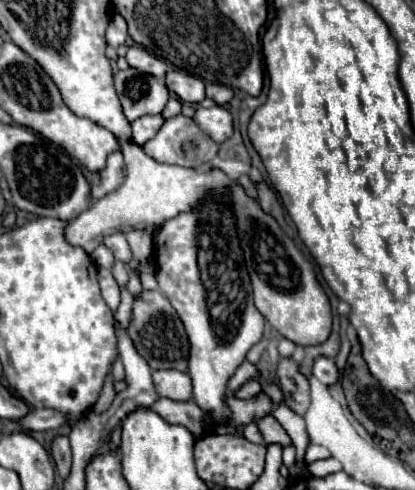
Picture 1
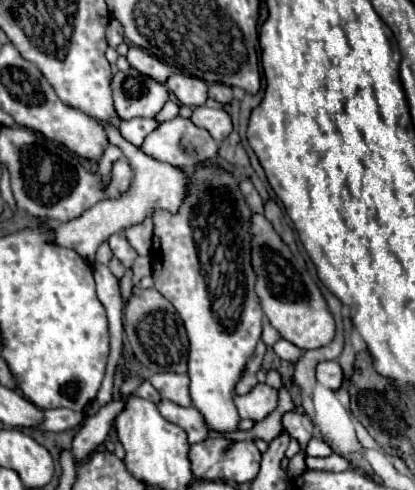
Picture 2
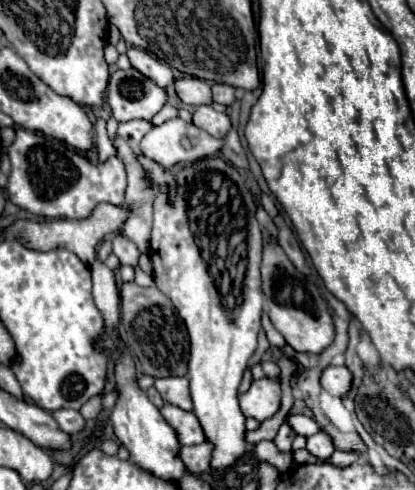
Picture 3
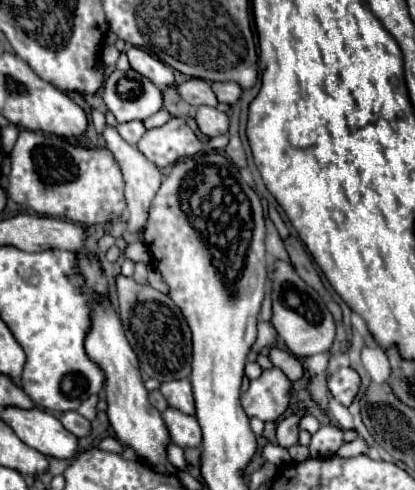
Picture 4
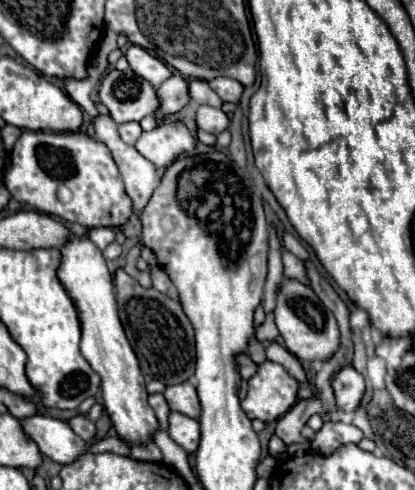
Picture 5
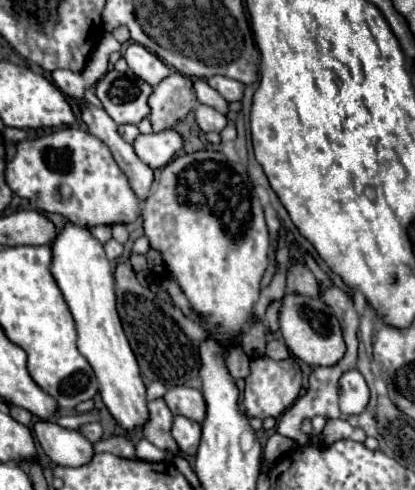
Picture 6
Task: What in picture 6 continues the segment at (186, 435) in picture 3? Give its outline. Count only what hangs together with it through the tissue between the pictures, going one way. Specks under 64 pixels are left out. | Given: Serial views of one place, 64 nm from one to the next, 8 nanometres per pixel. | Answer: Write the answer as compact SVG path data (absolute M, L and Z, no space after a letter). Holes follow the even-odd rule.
M174 416L172 436L174 436L176 444L180 446L182 454L194 456L198 450L198 444L200 444L200 424L192 422L184 416Z

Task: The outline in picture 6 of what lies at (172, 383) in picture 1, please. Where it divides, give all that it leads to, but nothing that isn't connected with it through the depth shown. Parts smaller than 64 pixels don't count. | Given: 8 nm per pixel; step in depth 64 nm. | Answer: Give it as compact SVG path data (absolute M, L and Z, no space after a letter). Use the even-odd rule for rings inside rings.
M176 386L164 394L164 400L174 414L186 416L196 422L204 420L206 408L204 408L204 398L202 398L200 390L196 390L192 386Z

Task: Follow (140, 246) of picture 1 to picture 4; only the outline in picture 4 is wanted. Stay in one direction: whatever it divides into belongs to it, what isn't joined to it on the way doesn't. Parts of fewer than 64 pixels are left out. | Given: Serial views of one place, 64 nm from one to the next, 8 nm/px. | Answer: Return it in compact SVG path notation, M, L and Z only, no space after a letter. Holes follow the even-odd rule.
M106 126L106 130L104 130L104 140L106 140L106 148L114 154L116 162L120 164L122 174L124 174L124 182L126 182L126 206L128 206L128 208L126 208L126 210L128 210L128 214L126 214L128 232L132 232L132 234L142 234L142 232L144 232L144 226L146 226L146 222L148 222L148 210L150 210L152 198L156 196L156 192L158 192L158 188L160 188L162 174L160 174L160 170L158 170L152 162L148 162L148 160L144 158L144 154L142 154L138 148L130 146L126 140L122 140L120 134L116 132L116 128L108 128L108 126Z

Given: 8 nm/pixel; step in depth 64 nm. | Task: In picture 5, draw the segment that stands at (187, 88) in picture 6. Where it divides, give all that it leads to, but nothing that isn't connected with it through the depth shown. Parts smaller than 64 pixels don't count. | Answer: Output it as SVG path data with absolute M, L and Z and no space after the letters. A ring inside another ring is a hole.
M174 74L172 78L168 78L160 88L158 88L158 96L160 96L160 110L156 112L156 116L166 118L172 112L182 110L190 100L188 100L188 84L180 74Z

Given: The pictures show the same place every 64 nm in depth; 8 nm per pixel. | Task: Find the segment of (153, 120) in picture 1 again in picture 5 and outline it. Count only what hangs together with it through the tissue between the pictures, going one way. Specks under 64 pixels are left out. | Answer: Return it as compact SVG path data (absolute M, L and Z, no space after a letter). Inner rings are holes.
M126 122L126 124L120 124L118 126L118 132L120 132L120 138L126 142L126 144L136 144L136 140L140 138L142 134L142 128L138 122Z

